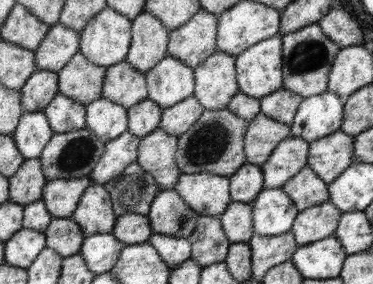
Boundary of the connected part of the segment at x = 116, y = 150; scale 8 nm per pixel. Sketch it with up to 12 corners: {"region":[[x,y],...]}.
{"region":[[126,130],[106,142],[88,175],[104,184],[136,162],[140,138]]}

